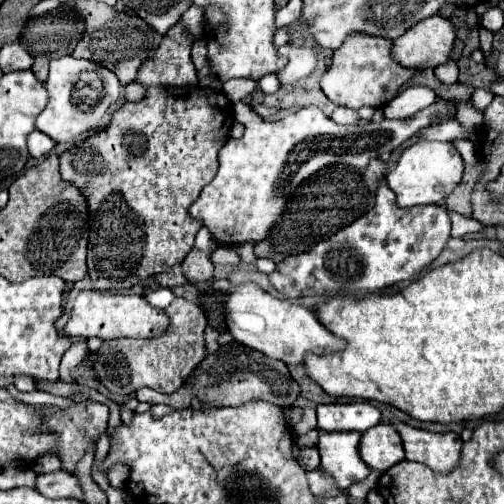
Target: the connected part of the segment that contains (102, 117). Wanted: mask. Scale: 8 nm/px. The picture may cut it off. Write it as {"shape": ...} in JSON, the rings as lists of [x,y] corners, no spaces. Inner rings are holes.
{"shape":[[[71,55],[51,61],[45,89],[49,93],[49,101],[37,117],[37,129],[49,135],[55,143],[81,143],[99,133],[107,123],[111,107],[121,97],[121,83],[113,71]]]}

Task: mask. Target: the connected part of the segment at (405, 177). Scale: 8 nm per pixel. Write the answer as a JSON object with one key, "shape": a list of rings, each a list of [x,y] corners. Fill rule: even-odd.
{"shape":[[[417,141],[401,153],[397,165],[387,173],[387,185],[397,195],[399,207],[429,205],[429,203],[443,203],[453,191],[453,187],[459,183],[461,175],[463,175],[463,159],[451,143]]]}

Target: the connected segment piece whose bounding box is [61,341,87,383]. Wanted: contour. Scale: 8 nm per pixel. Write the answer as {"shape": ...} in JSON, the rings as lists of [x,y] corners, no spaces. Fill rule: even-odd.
{"shape":[[[85,341],[83,343],[75,343],[61,359],[61,379],[71,383],[75,377],[75,367],[83,361],[83,357],[87,355],[87,347]]]}

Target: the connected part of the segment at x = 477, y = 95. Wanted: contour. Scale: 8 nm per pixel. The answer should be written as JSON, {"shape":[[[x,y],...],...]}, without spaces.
{"shape":[[[484,88],[477,89],[472,96],[473,106],[478,110],[484,111],[492,101],[492,95],[490,94],[490,90]]]}

